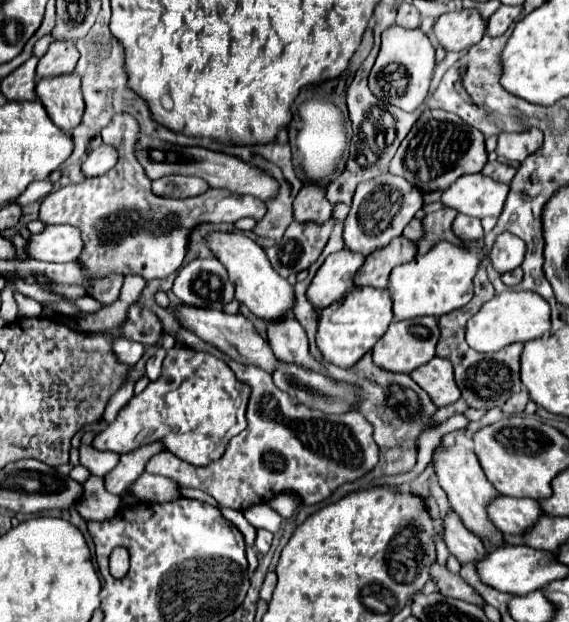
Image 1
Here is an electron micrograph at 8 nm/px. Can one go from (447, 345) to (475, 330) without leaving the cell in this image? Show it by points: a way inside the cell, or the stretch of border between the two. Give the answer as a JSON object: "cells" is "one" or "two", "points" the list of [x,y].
{"cells":"two","points":[[495,297],[487,300],[487,303],[480,307],[478,313],[468,319],[466,341],[472,349],[480,353],[493,353],[513,343]]}

